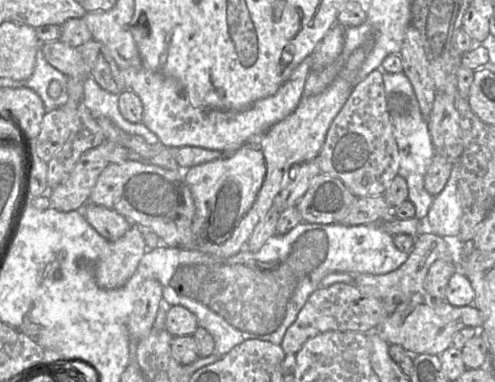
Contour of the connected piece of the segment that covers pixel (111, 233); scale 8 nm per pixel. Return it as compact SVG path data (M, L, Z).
M92 203L84 206L83 215L97 233L109 242L121 238L132 226L115 210Z

